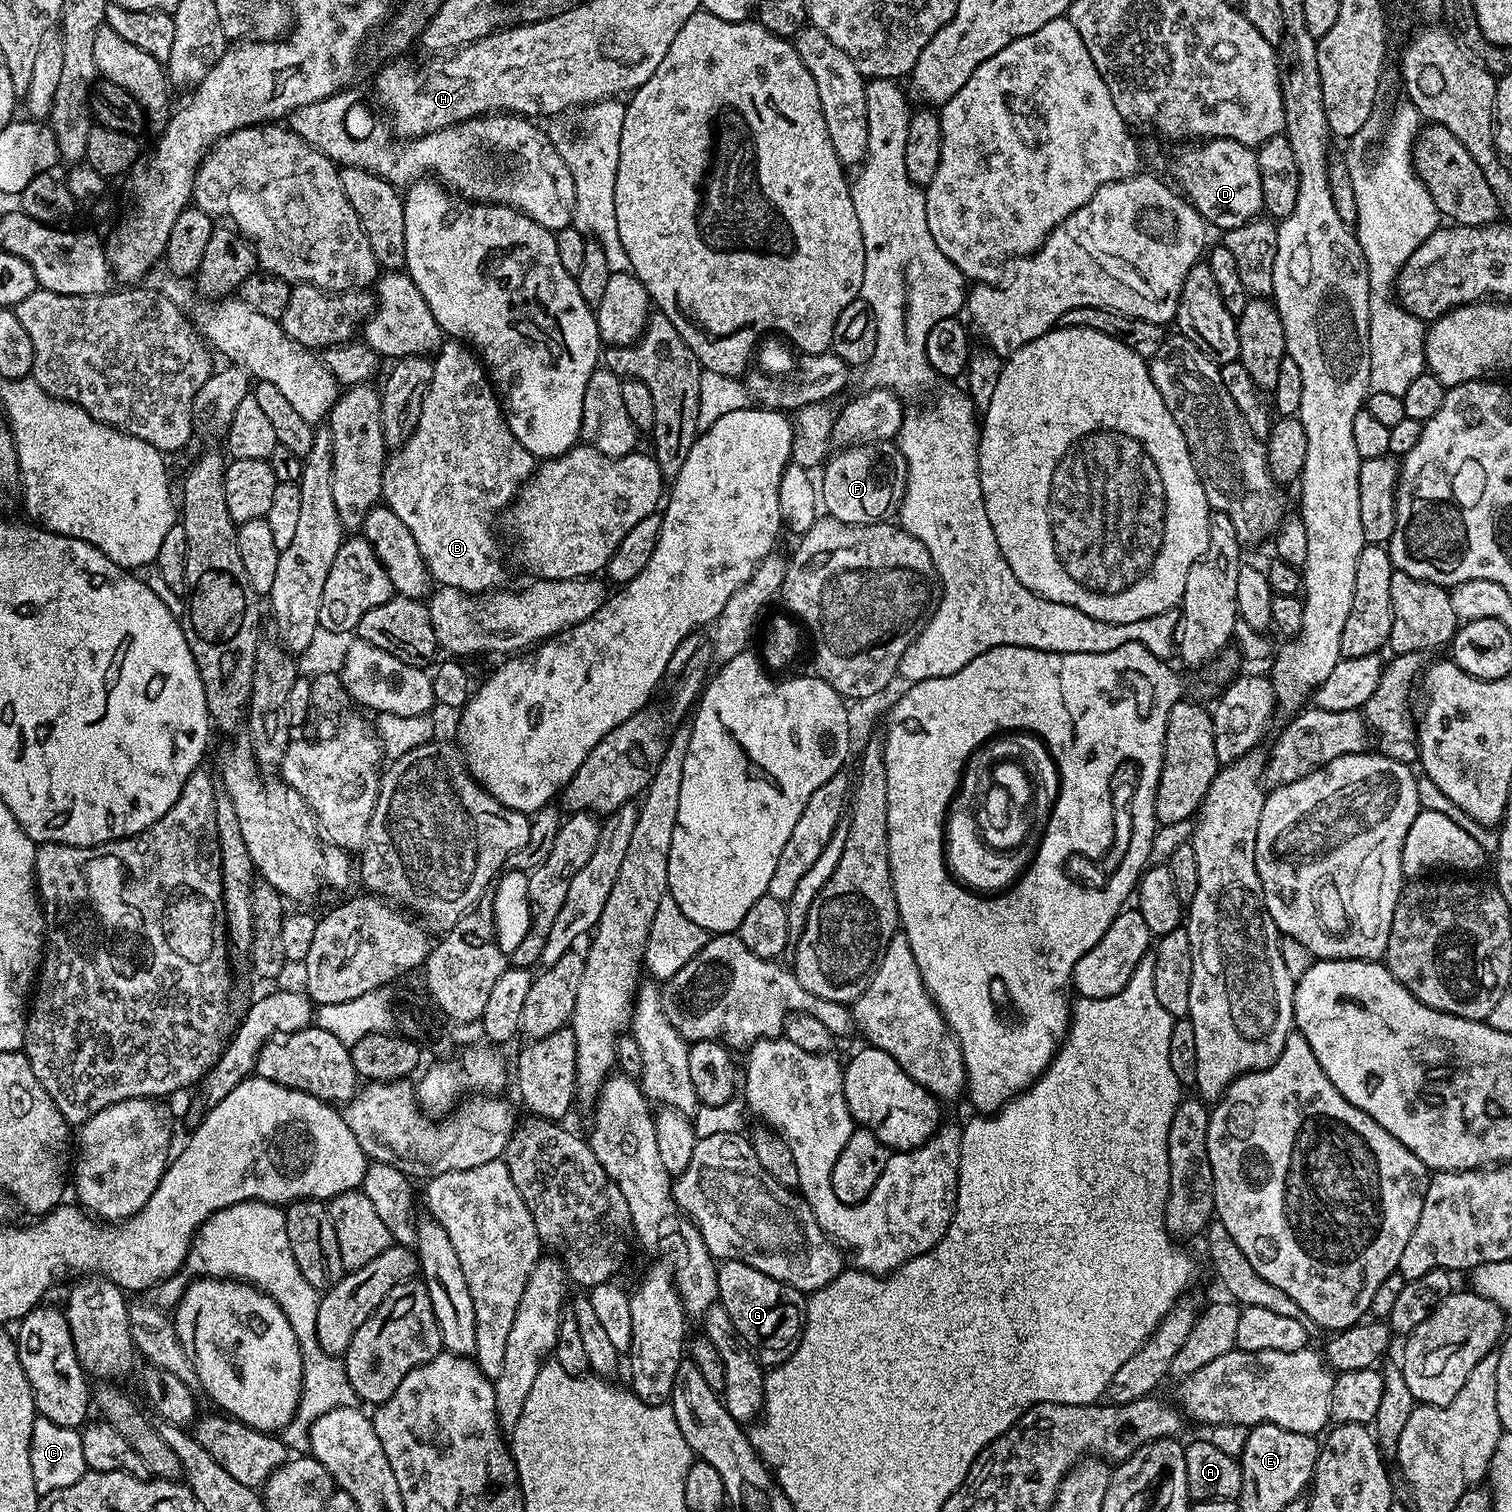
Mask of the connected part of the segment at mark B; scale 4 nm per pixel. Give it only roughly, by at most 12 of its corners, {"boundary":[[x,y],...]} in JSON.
{"boundary":[[445,342],[382,500],[437,585],[504,580],[492,519],[537,467]]}

